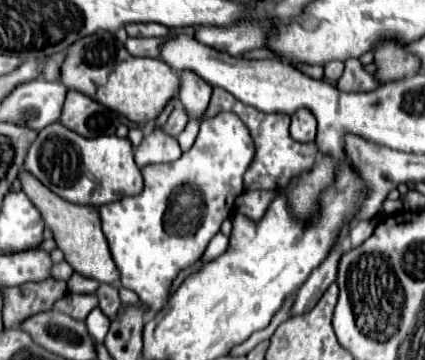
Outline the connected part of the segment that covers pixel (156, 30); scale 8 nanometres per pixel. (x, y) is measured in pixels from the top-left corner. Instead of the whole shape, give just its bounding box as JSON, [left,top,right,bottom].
[125,23,169,37]

